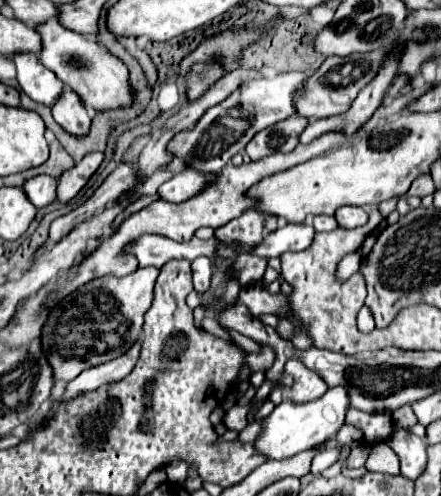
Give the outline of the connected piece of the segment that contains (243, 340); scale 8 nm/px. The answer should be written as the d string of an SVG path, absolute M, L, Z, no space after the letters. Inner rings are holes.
M228 329L227 331L232 335L232 338L235 339L235 343L241 345L247 352L258 352L259 345L249 337L246 337L235 330Z

